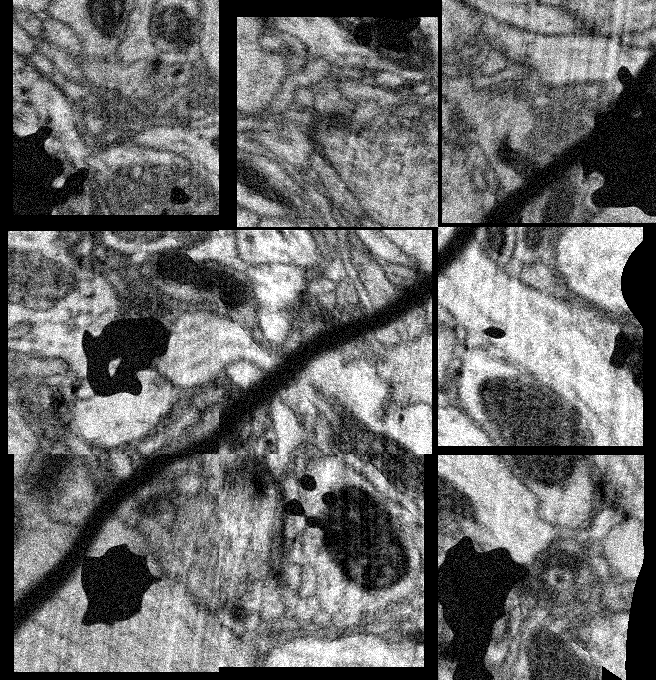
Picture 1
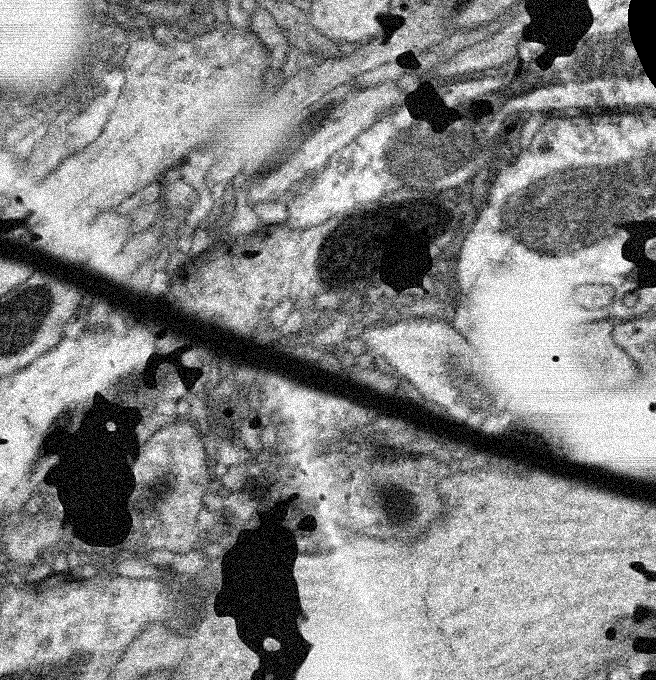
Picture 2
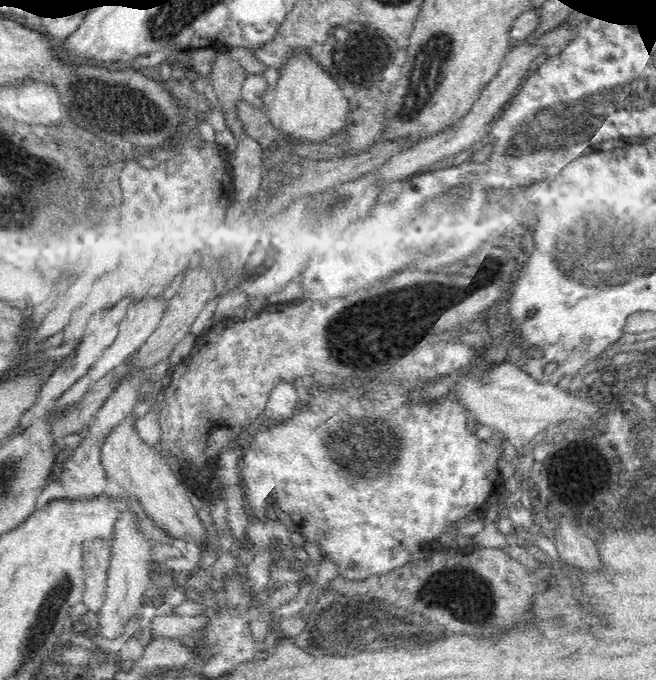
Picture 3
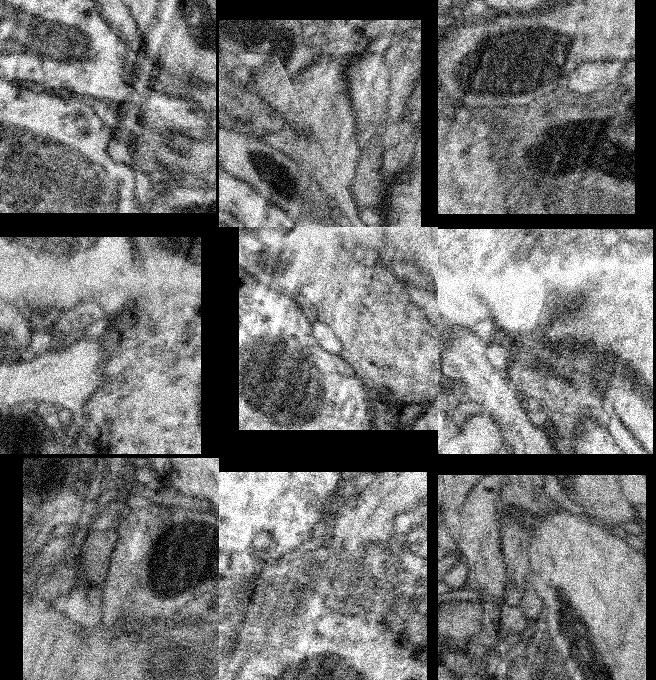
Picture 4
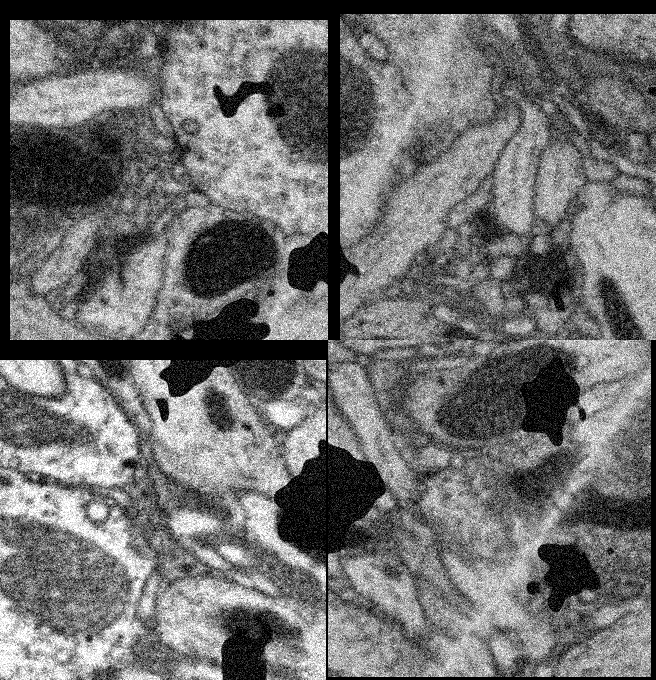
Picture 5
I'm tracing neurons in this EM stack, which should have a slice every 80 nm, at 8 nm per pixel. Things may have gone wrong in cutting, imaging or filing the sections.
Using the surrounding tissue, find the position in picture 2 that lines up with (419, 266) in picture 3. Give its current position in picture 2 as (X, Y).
(416, 181)

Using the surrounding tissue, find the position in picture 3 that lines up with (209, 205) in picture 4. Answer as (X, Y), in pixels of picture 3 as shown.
(432, 288)

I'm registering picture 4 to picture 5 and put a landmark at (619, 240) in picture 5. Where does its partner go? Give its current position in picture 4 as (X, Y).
(587, 579)

